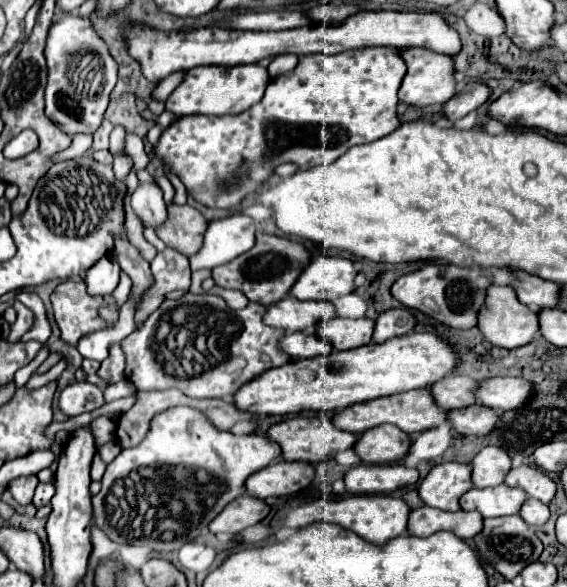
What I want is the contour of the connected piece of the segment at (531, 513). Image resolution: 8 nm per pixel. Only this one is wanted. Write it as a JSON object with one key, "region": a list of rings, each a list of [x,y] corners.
{"region":[[[528,498],[524,504],[522,504],[522,510],[520,510],[520,516],[522,520],[528,524],[528,526],[540,526],[548,520],[550,512],[548,512],[548,506],[534,500],[534,498]]]}

